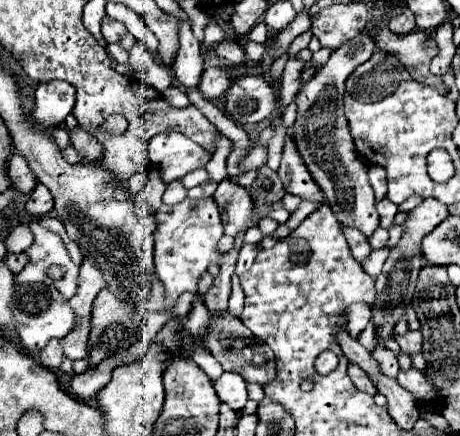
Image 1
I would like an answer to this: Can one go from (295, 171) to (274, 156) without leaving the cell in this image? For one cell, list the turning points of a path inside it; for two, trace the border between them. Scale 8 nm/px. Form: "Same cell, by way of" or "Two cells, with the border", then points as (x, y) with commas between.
Two cells, with the border (277, 171), (280, 166), (285, 136), (287, 135), (288, 131)

